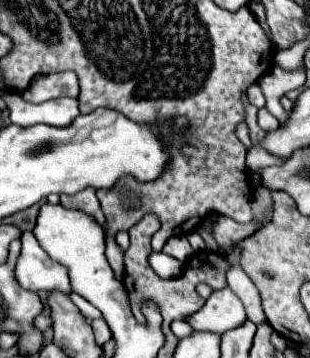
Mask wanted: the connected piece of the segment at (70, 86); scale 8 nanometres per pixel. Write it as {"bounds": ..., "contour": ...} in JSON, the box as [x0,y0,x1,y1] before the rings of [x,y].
{"bounds":[26,71,78,103],"contour":[[[74,71],[38,75],[26,89],[26,99],[32,103],[44,103],[56,97],[78,97],[78,79]]]}

